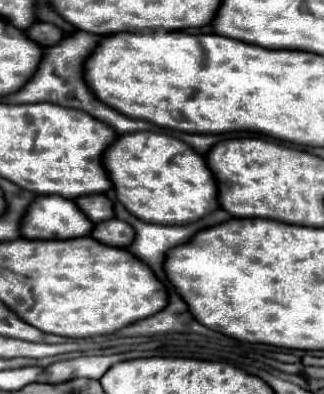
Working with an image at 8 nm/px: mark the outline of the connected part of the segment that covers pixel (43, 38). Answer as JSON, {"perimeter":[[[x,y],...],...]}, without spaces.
{"perimeter":[[[36,21],[34,25],[30,25],[26,29],[26,35],[34,43],[38,43],[40,47],[56,45],[62,39],[62,31],[56,25],[52,25],[52,23],[40,23],[40,21]]]}

